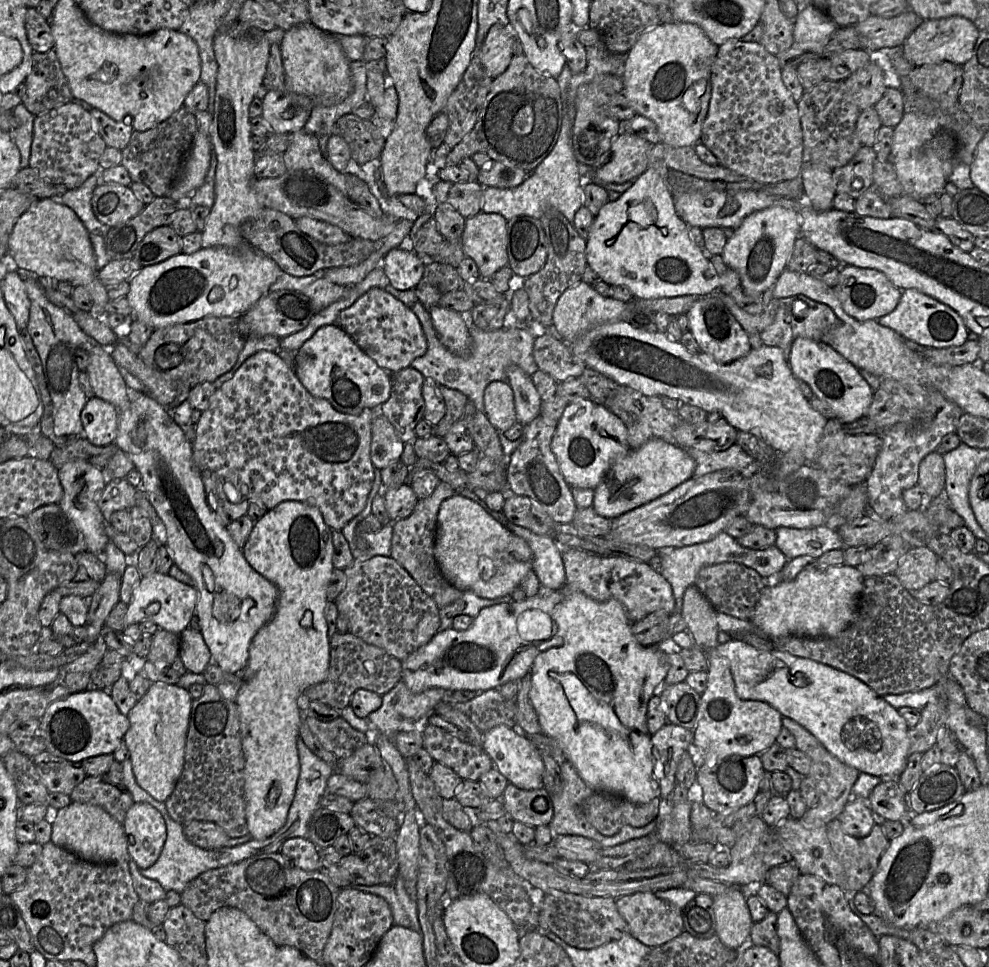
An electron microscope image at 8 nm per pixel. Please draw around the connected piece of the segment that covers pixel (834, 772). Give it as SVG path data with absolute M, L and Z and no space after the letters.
M783 717L782 725L795 737L795 748L807 754L811 759L811 768L808 775L815 784L819 798L818 804L815 807L808 808L801 819L814 825L827 825L832 820L838 819L846 804L854 796L853 786L861 772L841 762L812 733L796 721Z

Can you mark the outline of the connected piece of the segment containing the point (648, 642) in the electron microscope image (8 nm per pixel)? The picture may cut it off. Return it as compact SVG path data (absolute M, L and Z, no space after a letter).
M659 610L634 622L632 624L634 637L643 646L660 646L670 636L669 616L669 613Z

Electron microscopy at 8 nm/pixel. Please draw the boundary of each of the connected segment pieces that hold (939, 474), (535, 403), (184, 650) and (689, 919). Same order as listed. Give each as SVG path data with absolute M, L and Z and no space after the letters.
M932 451L921 460L917 484L923 488L928 499L938 496L943 491L945 485L945 464L942 455Z
M510 366L506 383L513 390L517 422L526 425L540 415L543 401L530 375L518 366Z
M188 627L179 634L179 637L179 656L186 669L192 673L202 673L212 659L202 634Z
M697 893L681 910L684 931L695 938L705 939L715 934L714 898Z

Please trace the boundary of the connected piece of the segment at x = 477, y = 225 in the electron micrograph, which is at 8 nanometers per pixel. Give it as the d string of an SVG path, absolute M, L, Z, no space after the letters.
M484 212L466 218L465 228L460 240L466 256L473 259L477 264L482 279L490 280L496 271L508 266L507 221L500 214Z

